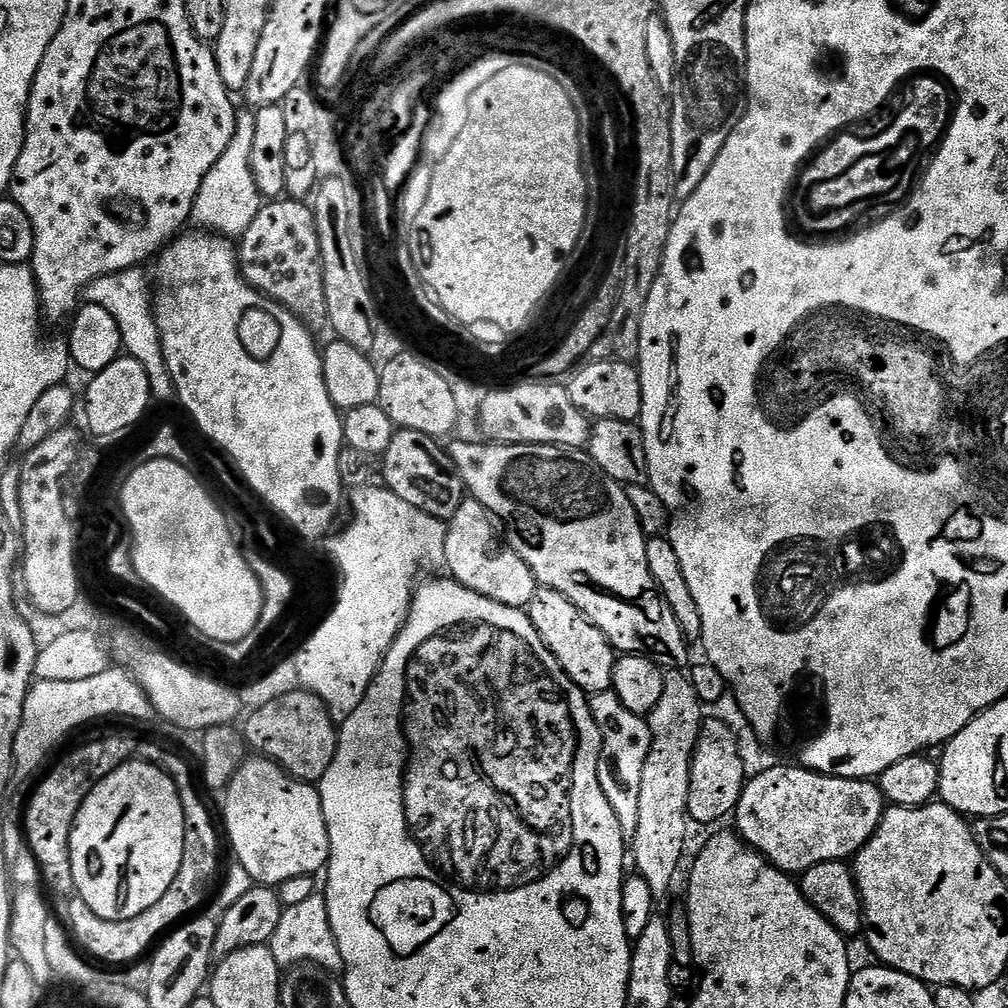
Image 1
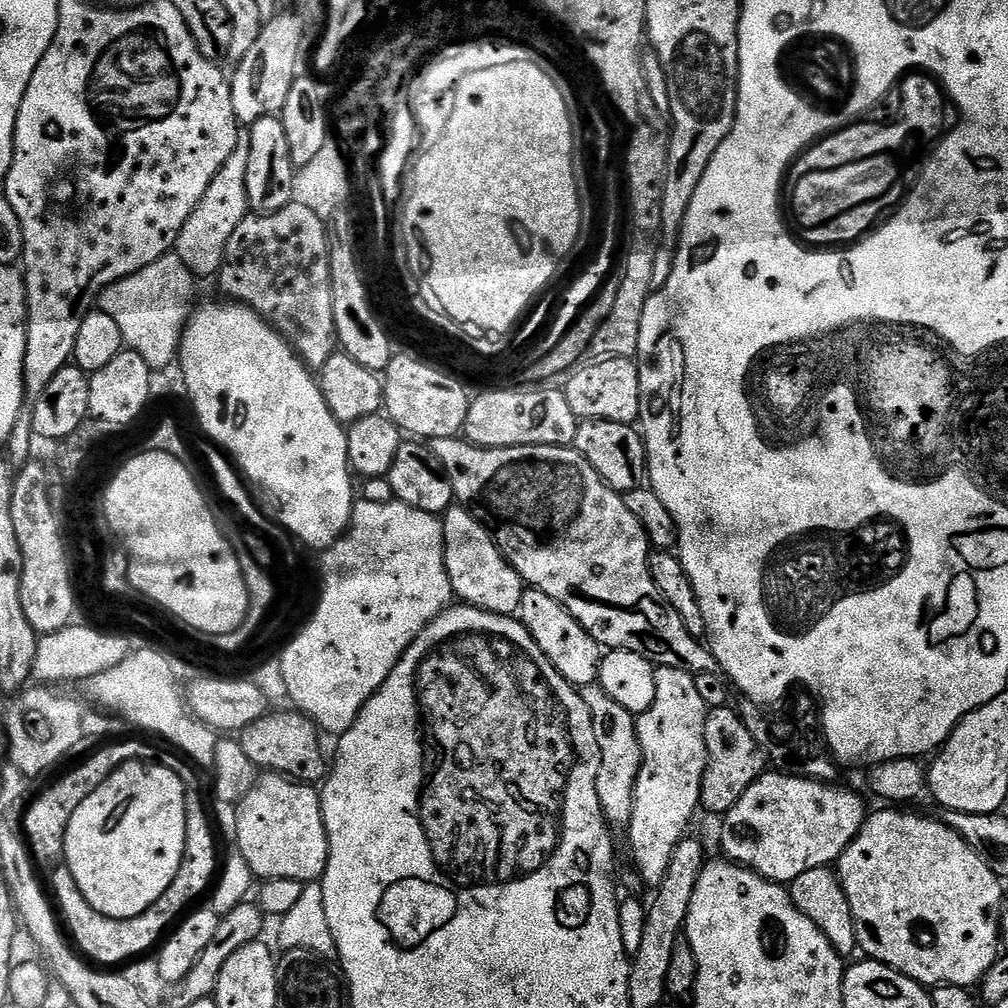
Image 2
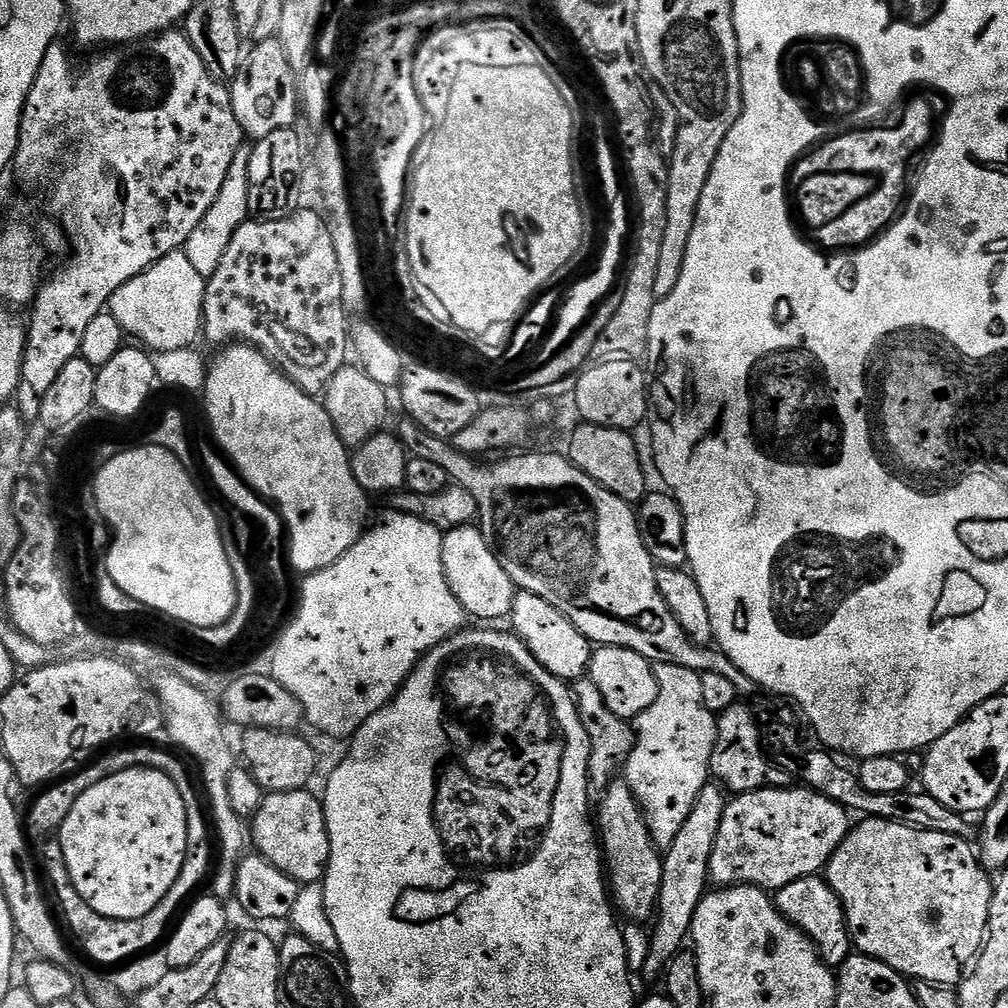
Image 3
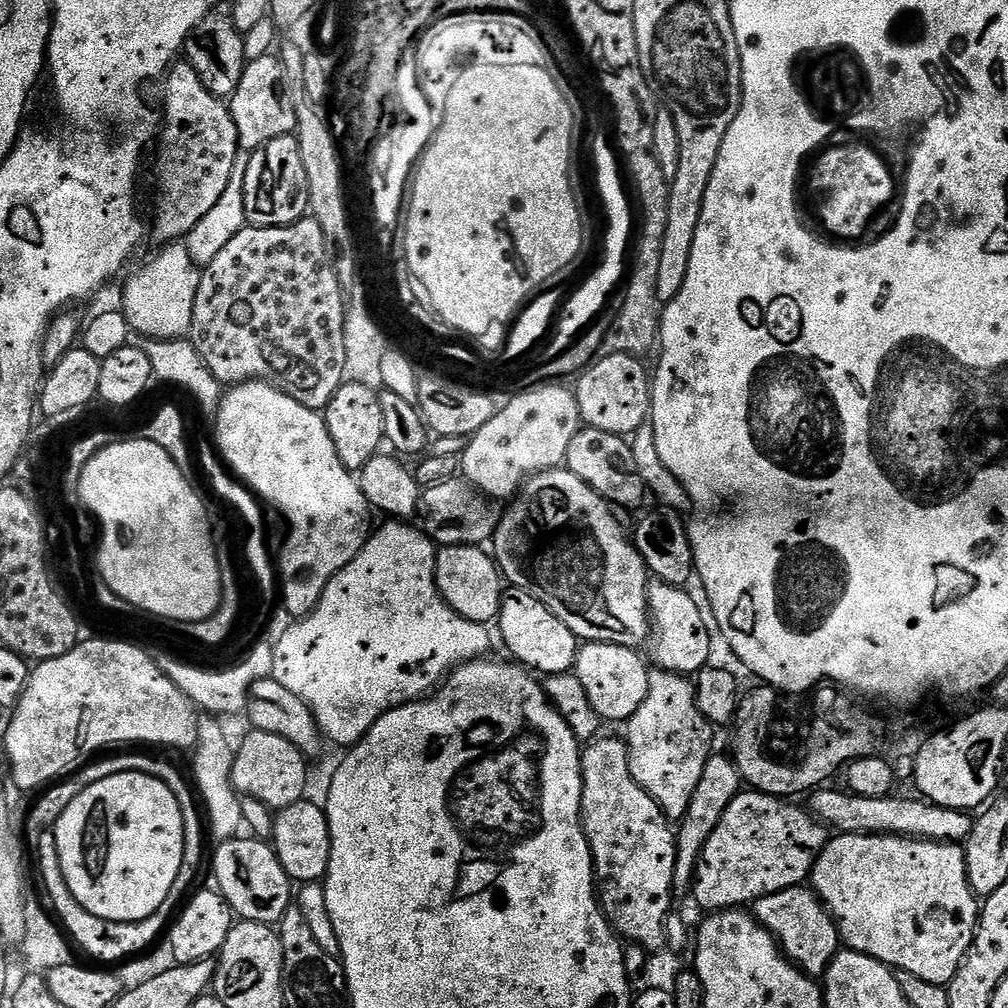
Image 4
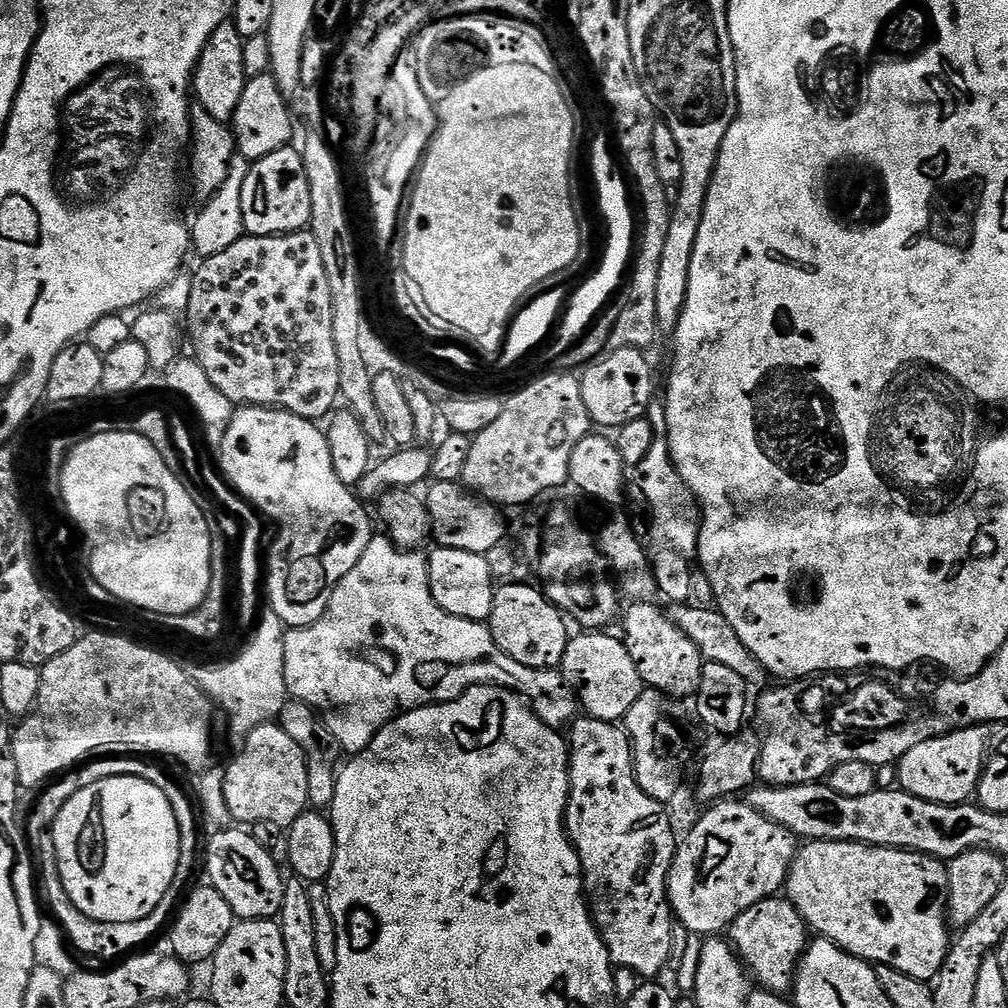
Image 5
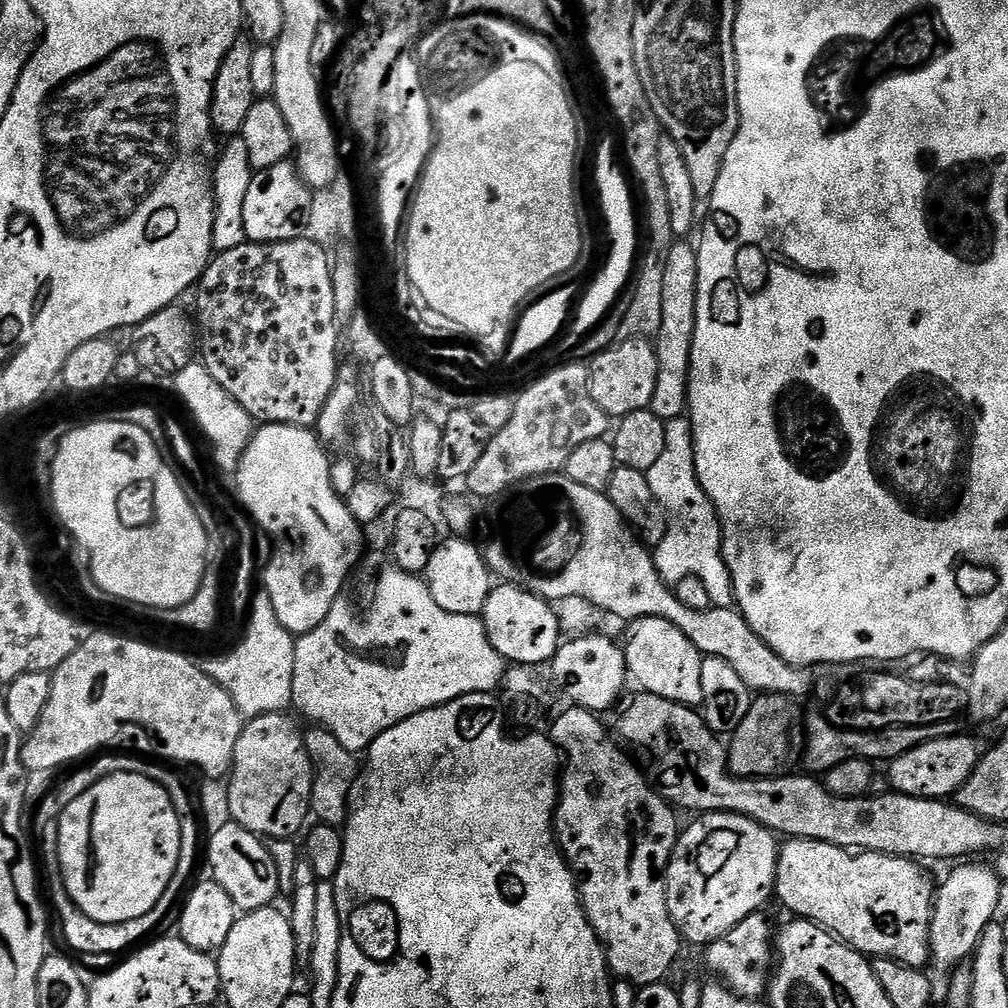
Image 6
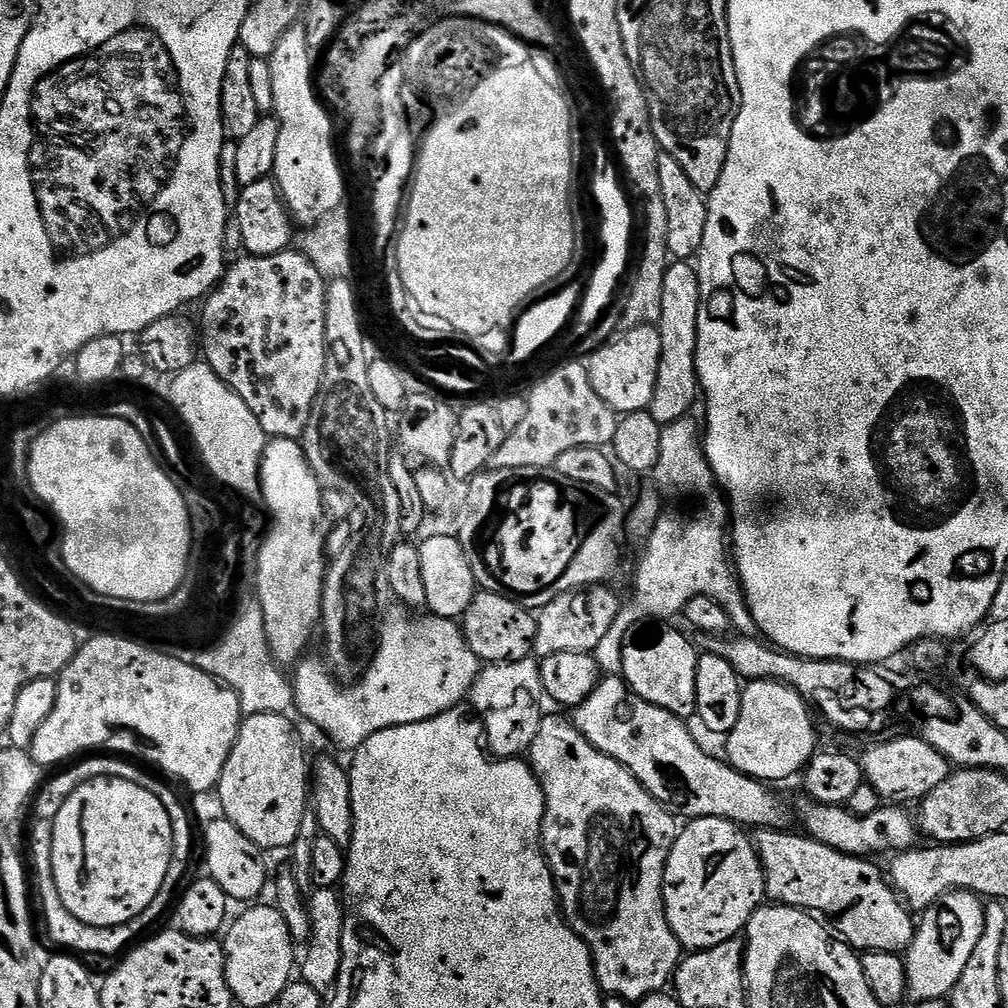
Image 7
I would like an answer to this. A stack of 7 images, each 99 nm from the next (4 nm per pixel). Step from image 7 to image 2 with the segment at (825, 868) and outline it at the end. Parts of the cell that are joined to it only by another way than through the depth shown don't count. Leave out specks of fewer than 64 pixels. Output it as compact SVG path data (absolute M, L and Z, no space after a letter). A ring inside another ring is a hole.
M888 810L892 812L876 812L865 819L860 833L852 839L850 846L840 855L838 861L838 875L842 882L842 890L846 890L846 898L850 898L850 914L854 914L854 926L856 927L856 942L859 951L869 960L877 960L879 964L890 966L903 976L909 976L911 980L925 986L939 986L941 984L953 984L959 988L971 989L979 985L985 974L994 966L994 962L1000 957L1002 941L1000 939L1000 917L1004 904L1004 888L1001 877L997 876L975 850L968 845L955 828L947 828L943 819L931 820L928 816L915 816L912 810Z

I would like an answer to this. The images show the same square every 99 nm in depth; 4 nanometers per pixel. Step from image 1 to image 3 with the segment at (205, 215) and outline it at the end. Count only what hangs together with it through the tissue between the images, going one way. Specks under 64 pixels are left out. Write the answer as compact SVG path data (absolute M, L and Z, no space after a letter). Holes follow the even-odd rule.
M251 143L240 145L238 154L234 154L234 162L230 162L230 170L226 170L226 182L222 182L222 190L218 190L218 198L214 198L214 206L206 210L206 218L198 222L194 234L190 234L182 249L186 258L190 258L190 262L198 269L198 274L205 278L212 276L214 270L218 270L222 254L226 254L226 246L230 246L230 238L234 238L238 226L242 226L244 221L249 219L251 153Z

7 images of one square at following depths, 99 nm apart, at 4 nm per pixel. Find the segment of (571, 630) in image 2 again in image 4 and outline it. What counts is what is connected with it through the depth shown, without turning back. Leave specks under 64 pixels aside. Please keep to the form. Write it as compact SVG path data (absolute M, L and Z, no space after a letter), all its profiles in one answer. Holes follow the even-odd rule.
M505 587L500 598L499 624L500 636L508 647L507 655L515 663L536 674L544 672L545 677L575 669L577 636L572 633L570 626L566 626L566 622L562 622L562 618L554 615L541 600L534 598L534 594L521 588Z

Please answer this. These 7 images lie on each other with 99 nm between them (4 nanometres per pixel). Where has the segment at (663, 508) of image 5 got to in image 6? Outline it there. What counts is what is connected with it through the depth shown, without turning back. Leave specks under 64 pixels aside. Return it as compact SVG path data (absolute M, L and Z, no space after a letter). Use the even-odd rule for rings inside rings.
M684 418L669 420L665 434L666 444L662 454L646 473L650 490L654 498L662 503L668 518L665 537L654 547L656 572L661 581L672 586L687 576L698 578L698 582L706 586L706 594L710 594L715 607L733 607L732 579L720 553L720 519L714 502L698 482L692 449L692 425Z

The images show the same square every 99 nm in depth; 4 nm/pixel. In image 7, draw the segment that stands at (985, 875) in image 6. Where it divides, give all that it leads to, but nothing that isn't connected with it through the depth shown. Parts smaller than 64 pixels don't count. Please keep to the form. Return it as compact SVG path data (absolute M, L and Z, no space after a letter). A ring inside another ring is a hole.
M950 890L938 902L934 902L919 917L916 925L916 937L912 945L906 950L906 963L908 966L908 994L907 999L917 1000L943 1000L951 993L952 988L962 978L962 970L966 970L966 962L970 962L970 954L974 954L974 946L978 946L978 938L982 938L984 929L984 913L986 904L975 892L963 890Z

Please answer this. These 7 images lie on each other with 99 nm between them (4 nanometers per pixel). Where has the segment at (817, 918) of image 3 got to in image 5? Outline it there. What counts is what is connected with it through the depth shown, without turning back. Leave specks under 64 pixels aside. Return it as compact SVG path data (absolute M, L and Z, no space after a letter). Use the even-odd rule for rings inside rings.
M780 894L754 902L750 910L742 910L742 914L738 914L736 921L726 929L726 936L755 983L765 991L777 994L791 989L800 959L810 943L808 923L792 901Z

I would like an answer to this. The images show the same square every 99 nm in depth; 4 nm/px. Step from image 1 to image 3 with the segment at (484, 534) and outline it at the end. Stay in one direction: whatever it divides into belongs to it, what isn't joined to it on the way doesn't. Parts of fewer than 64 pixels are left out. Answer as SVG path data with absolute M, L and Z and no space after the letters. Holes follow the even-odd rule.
M465 526L452 528L444 532L442 542L442 566L448 579L450 590L458 602L462 602L469 617L477 616L480 620L500 620L511 617L512 603L518 591L512 583L510 574L502 570L492 545L480 533L479 527Z

